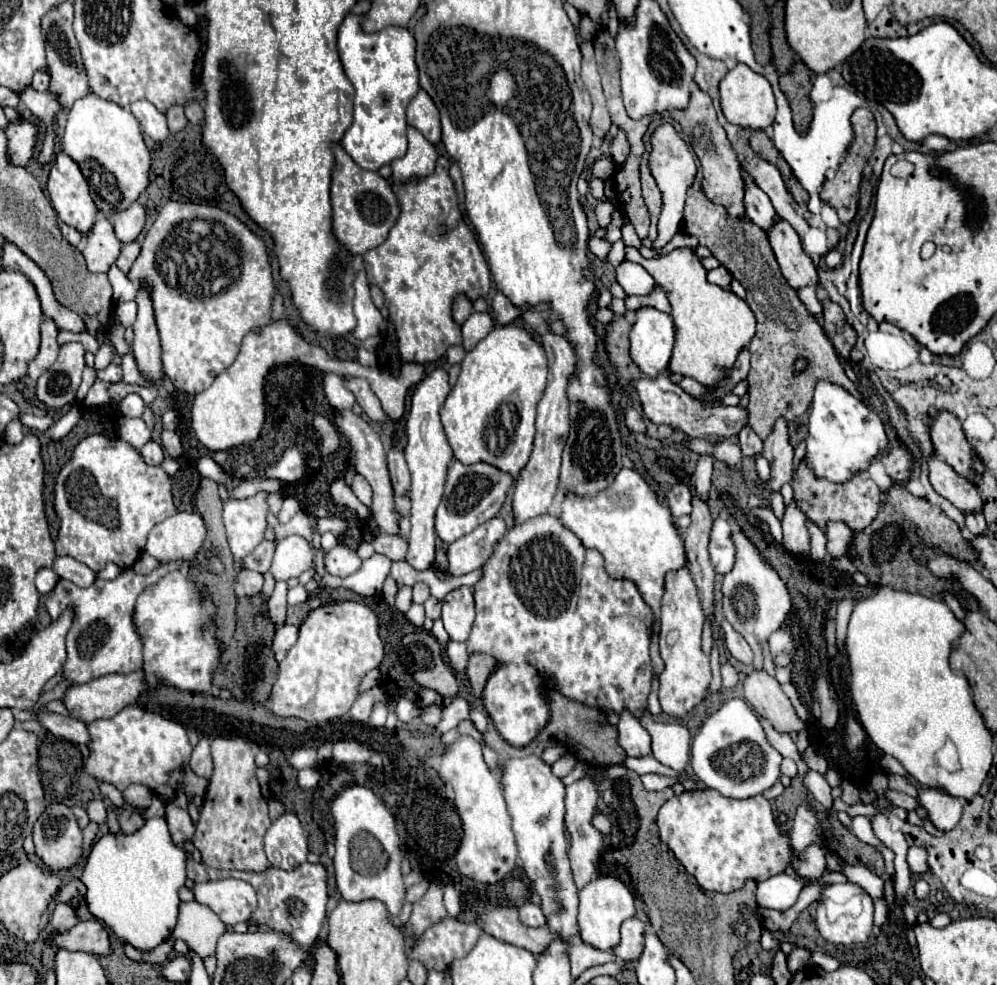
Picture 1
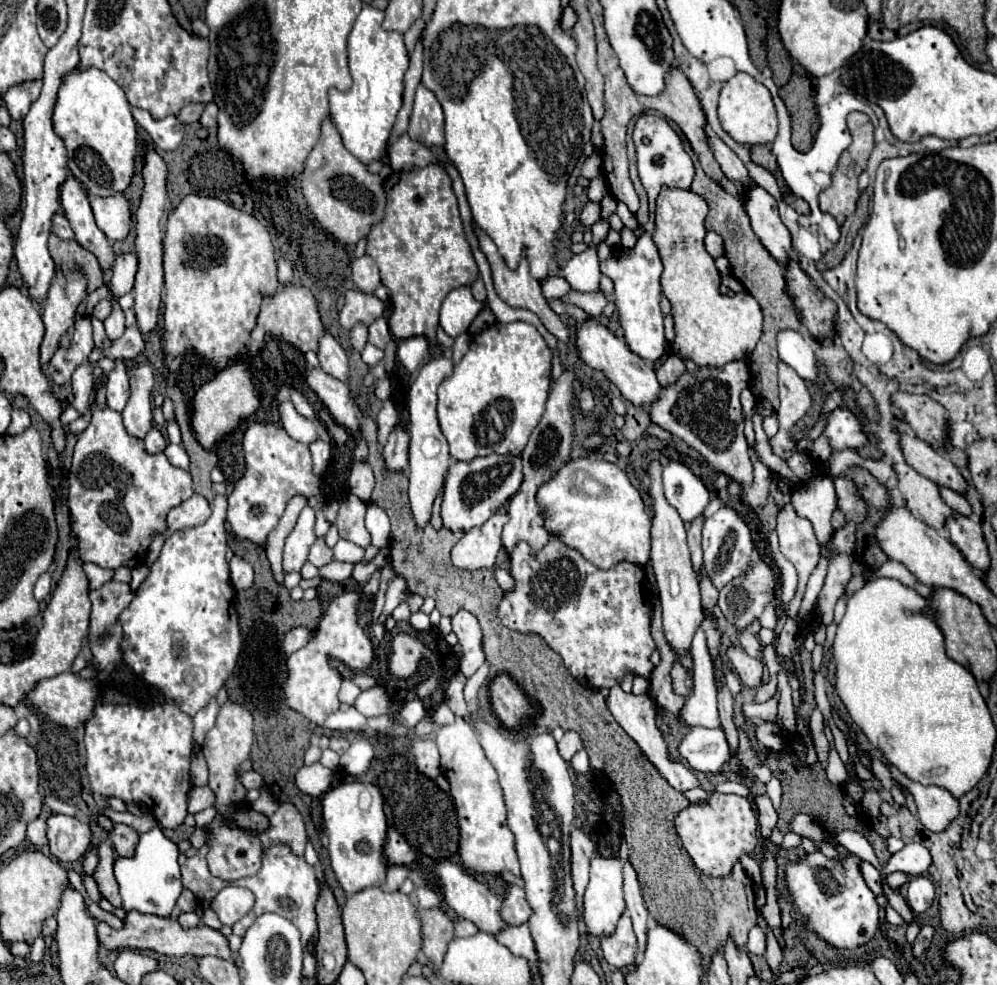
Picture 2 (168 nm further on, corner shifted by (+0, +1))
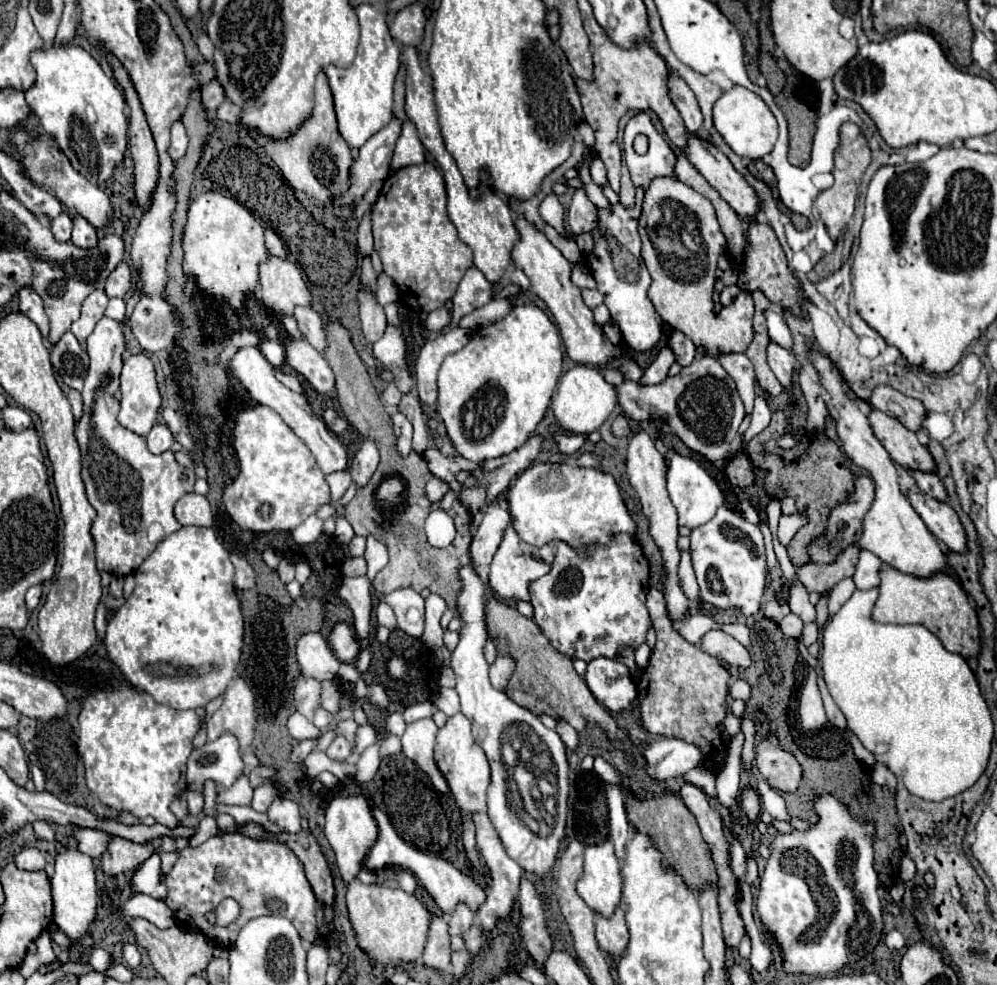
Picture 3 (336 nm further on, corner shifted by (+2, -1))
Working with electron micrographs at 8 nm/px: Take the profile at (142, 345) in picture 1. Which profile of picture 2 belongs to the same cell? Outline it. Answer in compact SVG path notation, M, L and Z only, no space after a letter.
M148 149L146 153L146 165L142 169L144 177L144 193L142 203L136 211L136 255L138 255L138 273L136 273L136 285L134 285L134 313L138 321L138 329L144 339L150 337L150 333L158 327L160 321L160 297L164 287L164 275L162 275L162 223L164 223L164 207L166 207L166 165L162 157Z

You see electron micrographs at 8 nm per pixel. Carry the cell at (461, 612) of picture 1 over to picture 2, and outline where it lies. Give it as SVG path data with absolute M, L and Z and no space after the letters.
M460 609L452 617L452 631L456 633L458 643L464 649L464 657L460 661L460 671L462 671L462 675L470 677L486 661L484 659L484 651L482 651L480 623L478 623L478 619L470 611Z

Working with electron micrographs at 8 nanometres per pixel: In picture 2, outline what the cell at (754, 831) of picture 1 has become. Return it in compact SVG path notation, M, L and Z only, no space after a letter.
M710 793L706 801L690 803L682 811L678 811L674 825L684 849L706 877L726 879L732 873L732 867L740 863L740 857L744 853L754 855L760 849L758 813L748 797Z

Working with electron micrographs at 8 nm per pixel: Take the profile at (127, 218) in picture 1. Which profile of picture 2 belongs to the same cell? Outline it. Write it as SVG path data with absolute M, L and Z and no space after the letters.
M124 195L116 197L92 197L90 205L96 217L96 225L110 241L122 241L130 233L132 217L130 217L130 203Z

